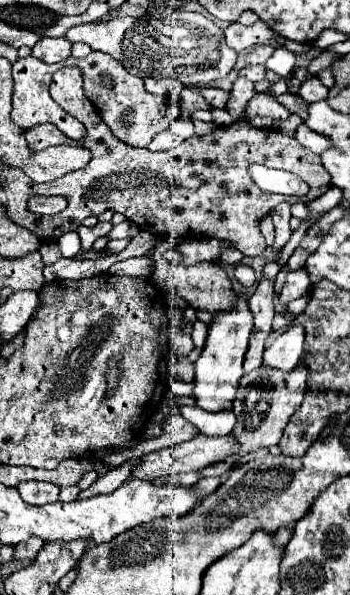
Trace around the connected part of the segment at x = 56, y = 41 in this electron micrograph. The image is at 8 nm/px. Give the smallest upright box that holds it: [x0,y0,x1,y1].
[33,38,71,64]

